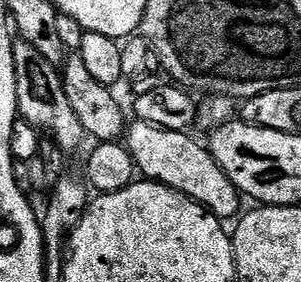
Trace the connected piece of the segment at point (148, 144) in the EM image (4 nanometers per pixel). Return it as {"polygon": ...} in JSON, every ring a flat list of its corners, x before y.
{"polygon":[[134,120,129,123,124,135,124,145,134,158,137,173,143,179,159,182,188,196,217,218,237,219,243,209,243,195,238,193,232,180,220,168,220,164,216,164,209,149,203,143,201,146,196,139,189,138,190,136,180,130,165,130,159,126,149,126,147,122]]}

